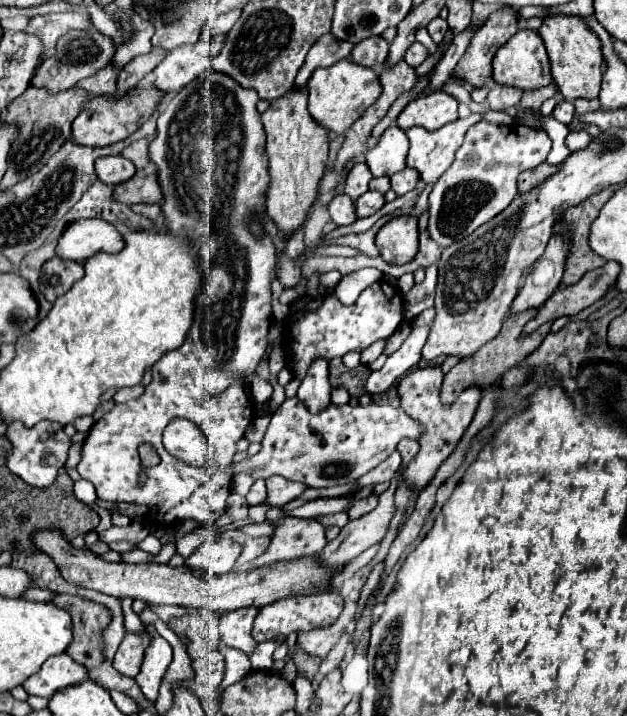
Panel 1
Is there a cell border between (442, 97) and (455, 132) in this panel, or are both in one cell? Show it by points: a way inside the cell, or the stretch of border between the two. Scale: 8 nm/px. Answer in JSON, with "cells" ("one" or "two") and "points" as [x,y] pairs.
{"cells":"two","points":[[405,131],[415,126],[420,126],[430,131],[438,130],[441,126],[454,122],[458,117]]}

